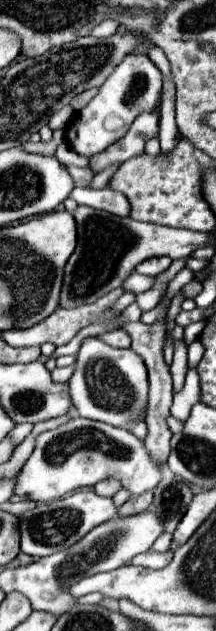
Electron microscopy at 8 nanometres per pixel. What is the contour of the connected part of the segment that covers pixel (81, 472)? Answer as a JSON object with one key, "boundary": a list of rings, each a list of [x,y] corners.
{"boundary":[[[70,418],[66,424],[38,436],[36,448],[18,476],[16,494],[28,494],[34,502],[46,502],[62,498],[76,488],[116,478],[132,496],[140,496],[156,488],[162,472],[164,468],[156,468],[156,464],[152,464],[144,442],[140,442],[126,428],[116,428],[88,418]]]}

